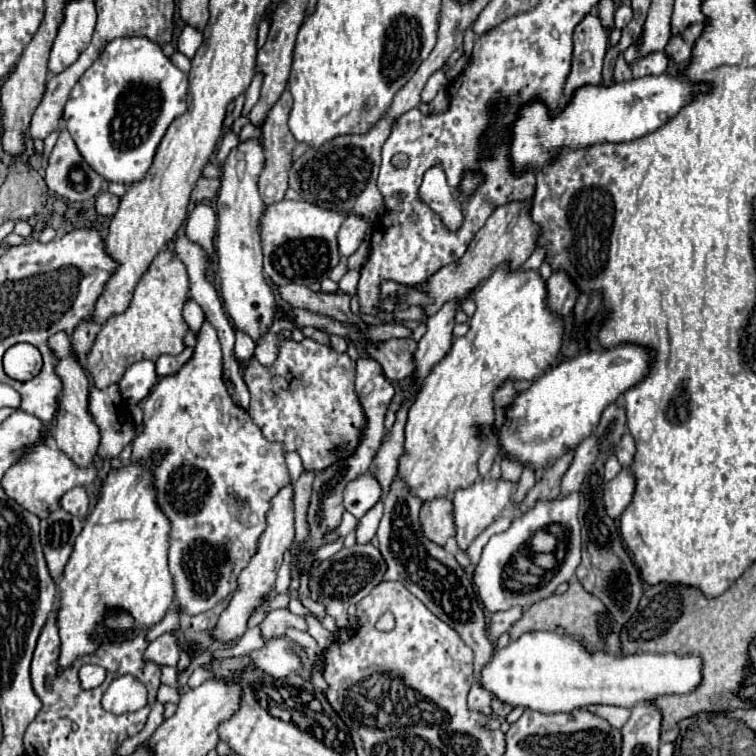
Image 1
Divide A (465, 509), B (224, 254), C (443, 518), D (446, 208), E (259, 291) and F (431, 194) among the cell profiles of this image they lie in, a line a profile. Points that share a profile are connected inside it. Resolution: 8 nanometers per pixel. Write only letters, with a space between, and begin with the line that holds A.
A
B E
C
D F

